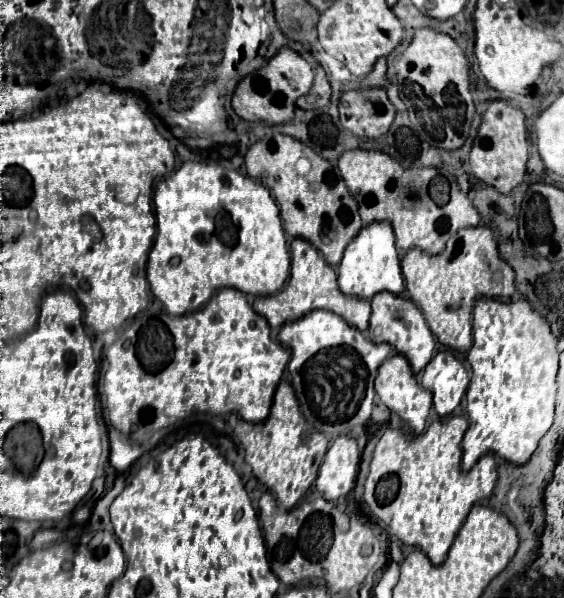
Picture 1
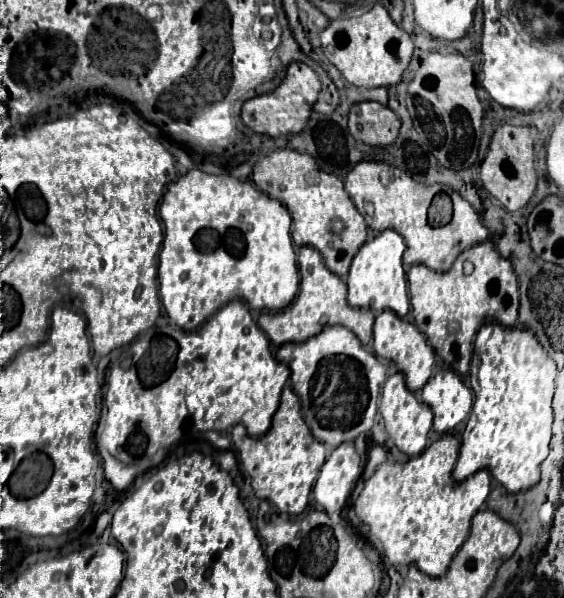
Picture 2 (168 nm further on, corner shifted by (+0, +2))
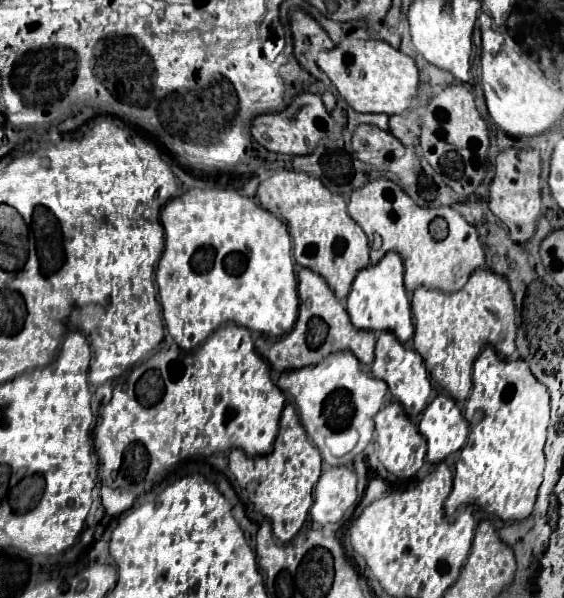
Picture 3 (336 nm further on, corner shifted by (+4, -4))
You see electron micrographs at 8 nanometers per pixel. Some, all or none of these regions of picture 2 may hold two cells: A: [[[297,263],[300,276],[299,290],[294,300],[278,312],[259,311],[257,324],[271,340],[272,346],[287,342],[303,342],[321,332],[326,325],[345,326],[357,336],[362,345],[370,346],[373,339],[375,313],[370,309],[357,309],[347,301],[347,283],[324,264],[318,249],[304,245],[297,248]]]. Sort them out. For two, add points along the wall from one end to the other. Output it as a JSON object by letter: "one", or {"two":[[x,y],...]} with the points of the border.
{"A":"one"}

